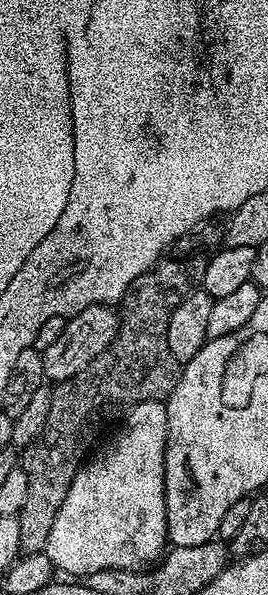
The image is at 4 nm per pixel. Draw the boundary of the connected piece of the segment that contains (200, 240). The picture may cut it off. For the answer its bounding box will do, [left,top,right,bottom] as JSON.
[17,221,225,552]

